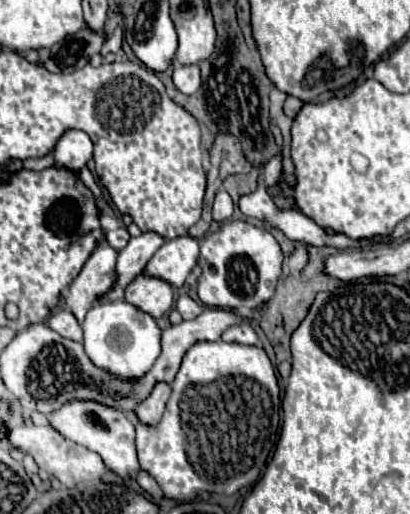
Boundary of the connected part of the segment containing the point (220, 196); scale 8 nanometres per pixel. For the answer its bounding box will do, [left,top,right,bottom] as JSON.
[212,188,232,222]

